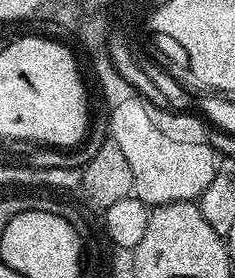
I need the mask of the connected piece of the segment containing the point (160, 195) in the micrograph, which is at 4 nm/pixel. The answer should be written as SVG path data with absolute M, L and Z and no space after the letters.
M135 96L111 109L108 114L108 130L124 130L108 134L115 142L121 143L128 159L128 168L132 168L133 197L151 208L166 206L169 202L194 202L201 199L204 188L212 184L216 151L207 143L179 144L168 140L148 120L144 106L145 101Z

